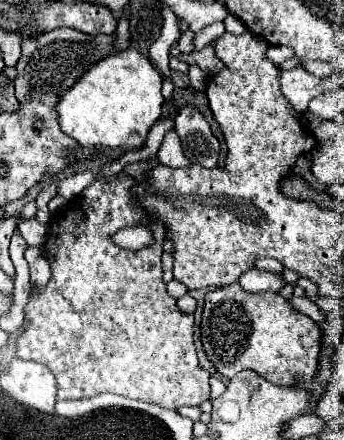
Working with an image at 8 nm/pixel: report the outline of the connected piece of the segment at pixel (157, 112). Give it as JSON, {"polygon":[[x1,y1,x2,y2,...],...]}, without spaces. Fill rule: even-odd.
{"polygon":[[133,48,95,64,71,90,63,92,57,112,61,130,87,148,135,150,141,148,151,128,161,120,161,74,147,56]]}

